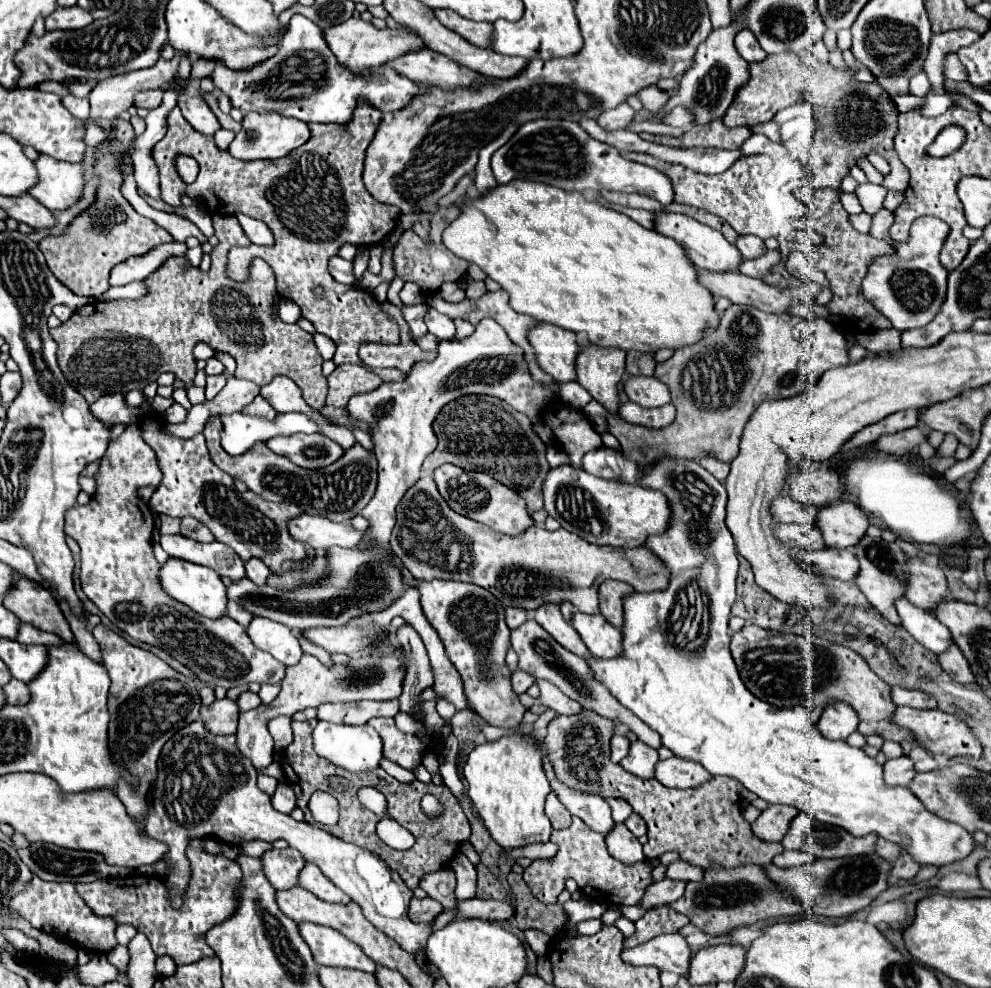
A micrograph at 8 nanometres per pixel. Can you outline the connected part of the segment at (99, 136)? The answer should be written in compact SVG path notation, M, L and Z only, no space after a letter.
M84 122L84 124L86 124L86 142L90 148L96 148L98 144L102 144L106 140L106 134L100 132L96 124L92 124L92 122Z

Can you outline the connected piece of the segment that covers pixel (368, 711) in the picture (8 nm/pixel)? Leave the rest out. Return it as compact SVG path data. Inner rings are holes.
M398 700L384 702L346 702L346 704L324 704L318 708L318 720L334 722L334 724L366 724L376 716L396 716L400 712Z

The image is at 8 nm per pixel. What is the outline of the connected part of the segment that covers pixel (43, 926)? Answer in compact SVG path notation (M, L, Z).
M34 876L24 890L20 890L10 904L6 906L6 910L10 912L18 912L22 918L26 918L34 928L44 930L48 934L56 934L62 938L68 938L74 934L78 936L86 936L90 946L96 952L108 954L114 946L116 946L116 924L112 922L112 918L98 918L96 914L92 914L92 910L88 908L88 904L78 896L76 888L72 882L44 882L38 876Z

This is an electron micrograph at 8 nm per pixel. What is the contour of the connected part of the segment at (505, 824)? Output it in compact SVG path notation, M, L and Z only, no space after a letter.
M504 736L498 742L486 742L470 752L464 776L468 780L468 796L482 818L490 838L504 850L524 848L536 842L548 842L552 826L544 814L544 802L550 784L542 770L540 750L528 736Z

